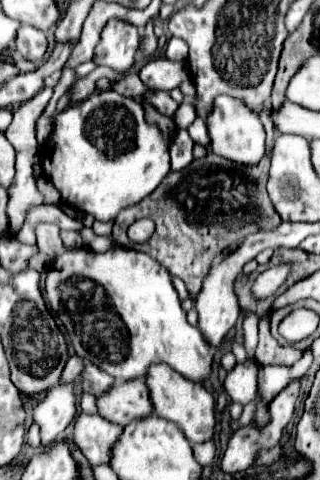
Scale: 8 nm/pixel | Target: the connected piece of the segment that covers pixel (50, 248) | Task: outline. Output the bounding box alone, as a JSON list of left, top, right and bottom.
[36,223,80,257]

